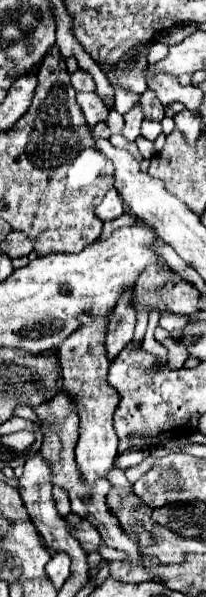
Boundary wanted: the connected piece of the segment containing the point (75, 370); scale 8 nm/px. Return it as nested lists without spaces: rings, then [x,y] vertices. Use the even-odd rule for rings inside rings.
[[[79,317],[81,327],[73,331],[59,345],[59,361],[63,369],[63,393],[73,401],[73,409],[79,415],[79,441],[75,447],[75,459],[85,483],[93,483],[97,477],[105,477],[117,457],[117,433],[113,429],[113,413],[121,401],[119,391],[109,385],[107,373],[111,359],[105,349],[107,317]]]

